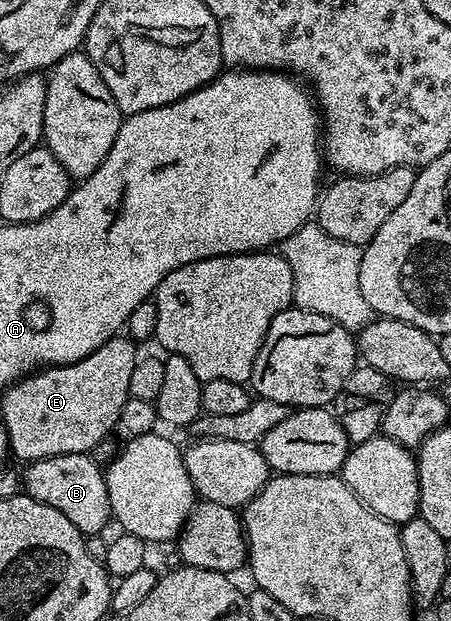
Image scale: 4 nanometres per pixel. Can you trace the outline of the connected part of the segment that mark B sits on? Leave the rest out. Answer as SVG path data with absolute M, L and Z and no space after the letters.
M83 452L59 454L42 460L30 460L23 468L24 495L59 510L59 514L63 514L63 518L67 518L71 526L75 526L89 538L111 524L113 515L111 498L107 498L107 482L102 465L97 465L93 458Z

